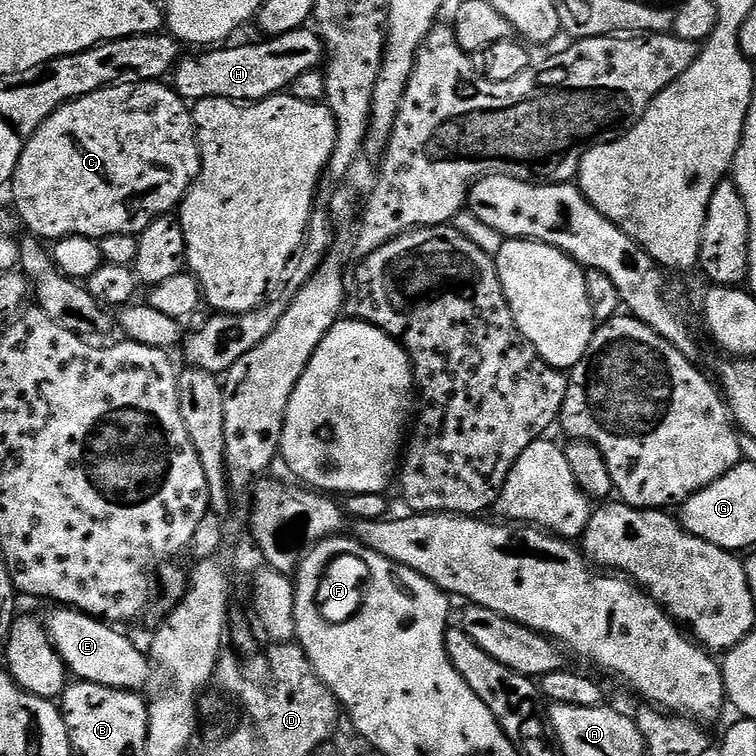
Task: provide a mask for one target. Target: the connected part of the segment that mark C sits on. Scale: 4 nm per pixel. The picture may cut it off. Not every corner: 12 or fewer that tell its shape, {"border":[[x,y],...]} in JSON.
{"border":[[164,82],[63,104],[24,143],[19,223],[136,236],[200,172]]}

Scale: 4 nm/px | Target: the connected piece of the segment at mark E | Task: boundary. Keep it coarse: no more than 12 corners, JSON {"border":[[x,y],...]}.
{"border":[[56,606],[42,623],[77,681],[136,692],[154,676],[127,631]]}

